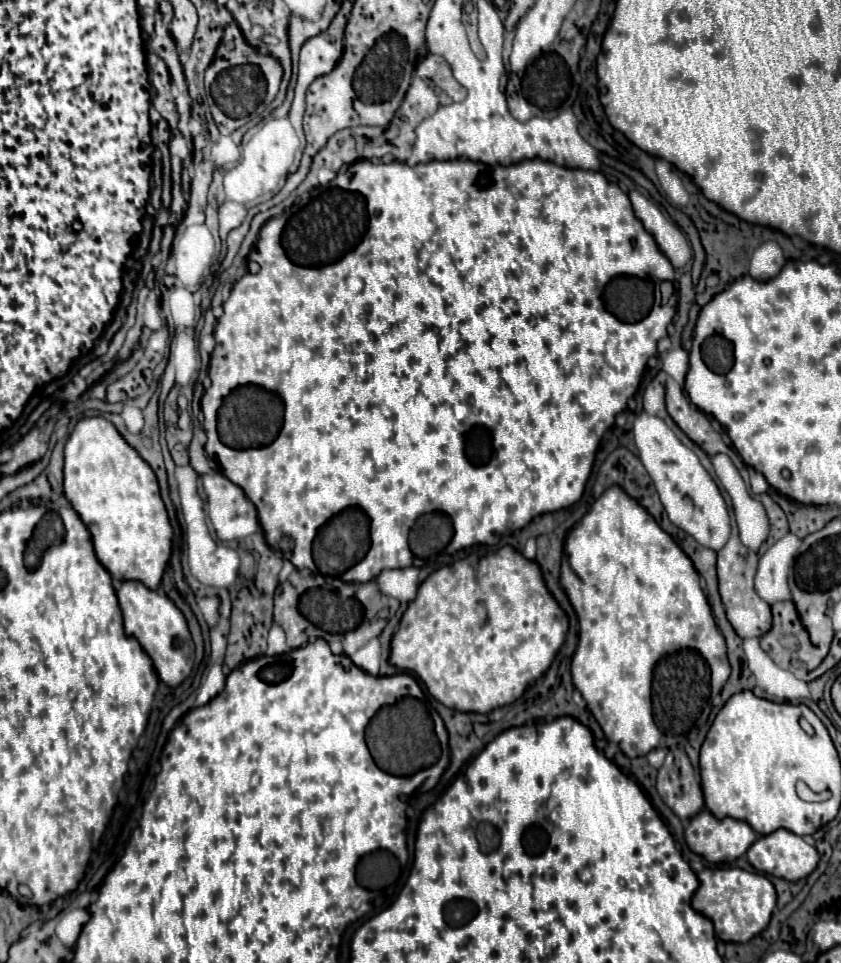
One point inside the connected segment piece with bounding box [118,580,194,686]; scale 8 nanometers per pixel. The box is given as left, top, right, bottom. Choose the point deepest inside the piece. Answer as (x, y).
(153, 619)

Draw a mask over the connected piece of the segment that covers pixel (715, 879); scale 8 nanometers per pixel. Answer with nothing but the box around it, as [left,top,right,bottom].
[692,868,776,942]

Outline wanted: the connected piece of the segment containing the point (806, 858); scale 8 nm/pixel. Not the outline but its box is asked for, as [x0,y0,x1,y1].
[746,830,820,880]

